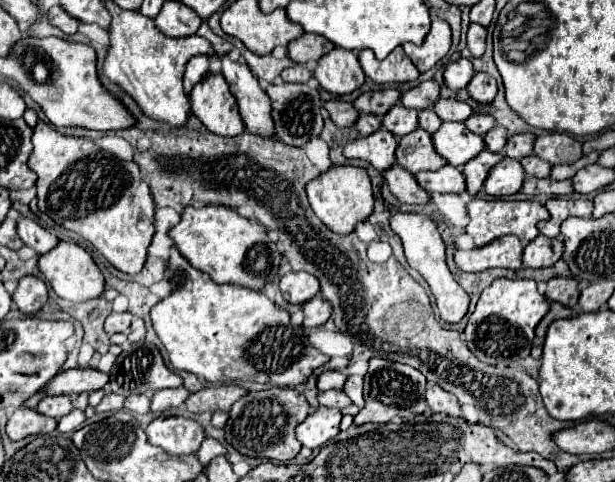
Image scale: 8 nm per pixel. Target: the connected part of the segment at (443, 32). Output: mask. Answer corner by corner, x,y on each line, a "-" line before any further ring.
432,19
432,29
426,35
424,43
420,47
412,43
404,43
402,49
410,57
410,61
418,67
418,71
428,71
450,49
450,25
442,19

